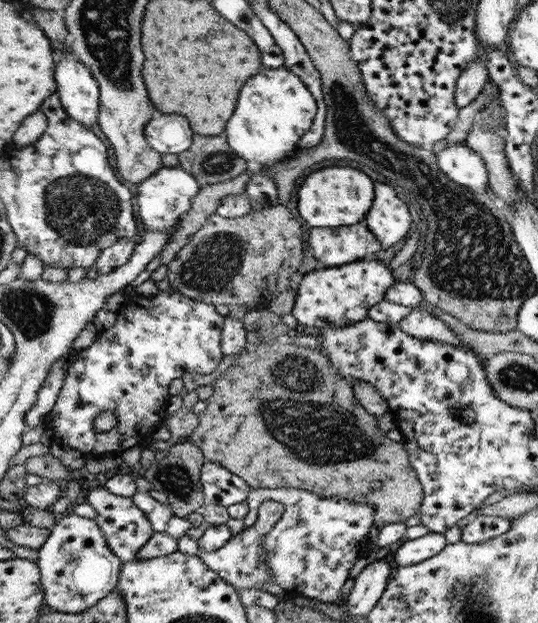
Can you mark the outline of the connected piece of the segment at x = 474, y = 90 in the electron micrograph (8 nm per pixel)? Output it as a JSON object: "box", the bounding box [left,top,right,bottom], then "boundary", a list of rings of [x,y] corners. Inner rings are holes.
{"box":[455,55,490,109],"boundary":[[[482,55],[482,58],[477,58],[474,62],[471,62],[466,71],[456,81],[455,105],[458,109],[466,108],[478,99],[490,81],[489,72],[483,63],[483,57],[484,55]]]}

